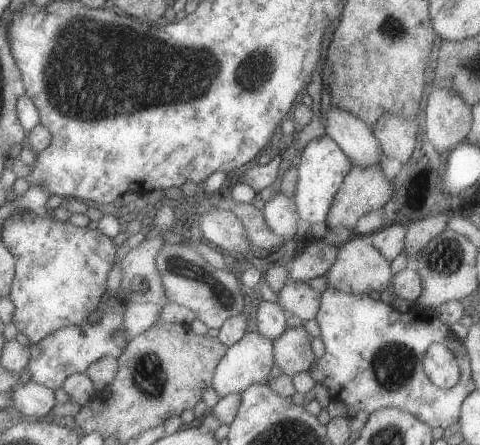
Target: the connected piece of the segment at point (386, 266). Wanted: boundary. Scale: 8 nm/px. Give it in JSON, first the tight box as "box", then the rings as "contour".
{"box":[326,235,393,295],"contour":[[[355,235],[355,238],[349,242],[340,244],[337,260],[326,275],[328,286],[339,290],[339,292],[370,295],[371,292],[381,293],[390,289],[393,273],[391,261],[387,260],[387,257],[383,256],[377,248]]]}

